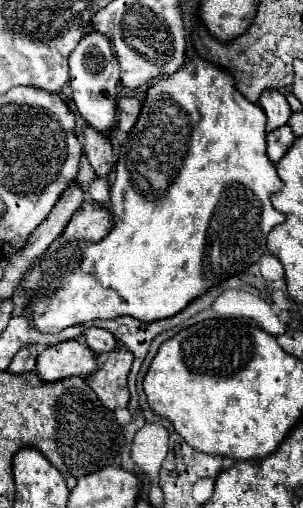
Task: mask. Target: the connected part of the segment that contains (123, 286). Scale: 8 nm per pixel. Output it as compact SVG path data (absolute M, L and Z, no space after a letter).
M199 56L185 60L185 64L175 74L165 76L165 78L157 80L155 84L151 84L147 90L147 96L143 100L141 114L139 114L135 126L131 128L125 144L121 144L119 162L115 166L115 182L111 186L113 228L101 242L95 242L95 244L81 246L81 244L55 242L41 258L37 258L33 262L25 282L21 284L25 288L25 294L31 296L31 300L27 300L27 302L33 306L35 328L41 328L41 332L47 332L47 334L55 334L55 332L61 332L63 328L73 326L73 324L117 318L117 316L125 316L125 314L139 318L139 320L149 320L149 322L161 320L165 316L173 316L173 312L181 312L181 308L185 308L185 304L189 304L189 300L193 300L193 296L209 290L211 286L215 286L215 284L231 278L233 274L239 274L241 270L249 268L251 264L255 264L267 250L265 240L267 240L269 230L285 220L285 214L277 212L269 200L273 192L279 192L283 188L283 184L281 184L281 178L277 176L275 164L267 158L267 130L265 130L265 126L267 126L265 112L261 110L259 104L251 104L249 100L245 100L245 96L235 88L235 80L233 80L231 72L227 72L221 66L211 64Z

